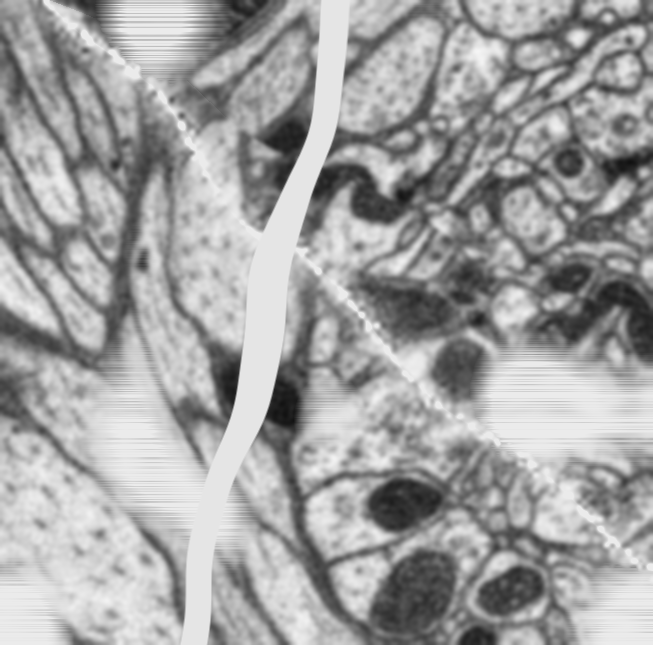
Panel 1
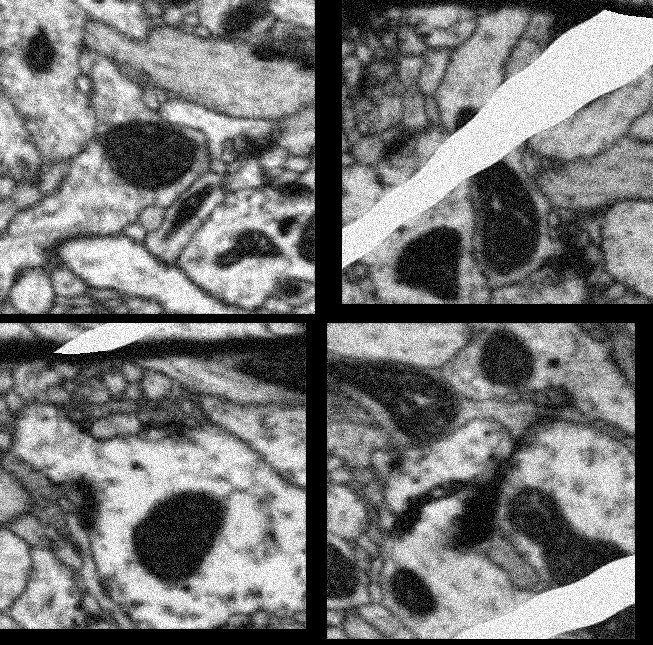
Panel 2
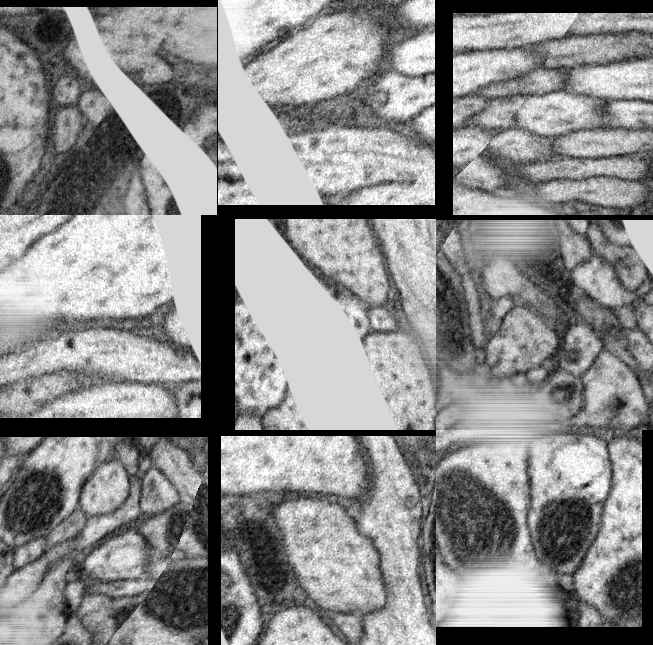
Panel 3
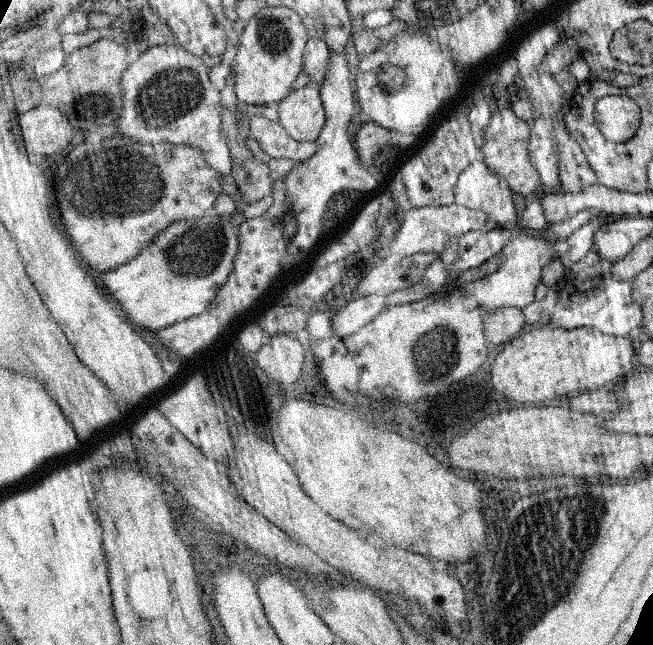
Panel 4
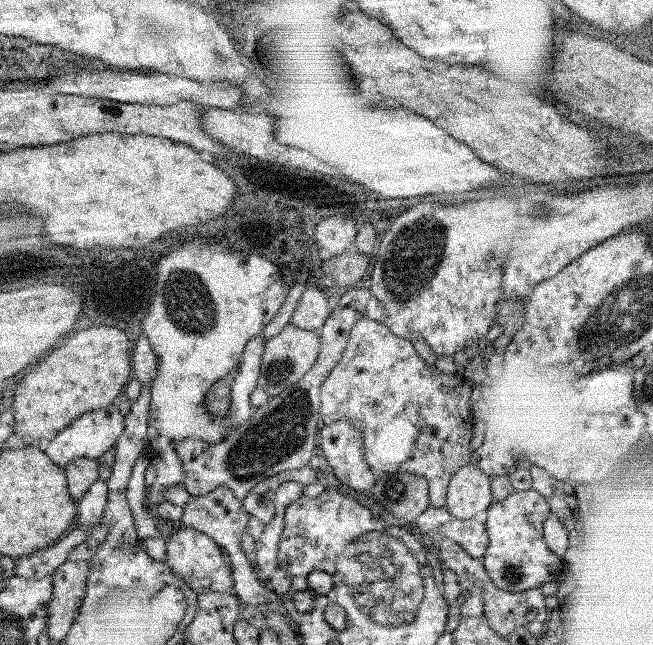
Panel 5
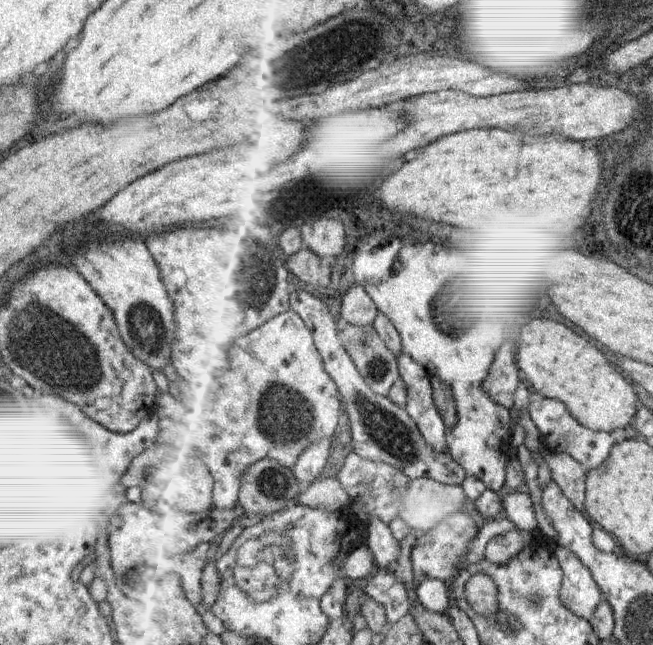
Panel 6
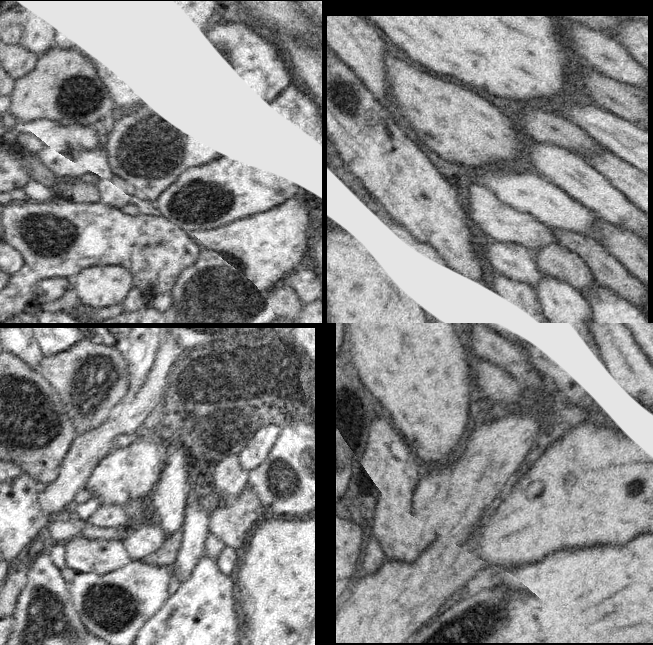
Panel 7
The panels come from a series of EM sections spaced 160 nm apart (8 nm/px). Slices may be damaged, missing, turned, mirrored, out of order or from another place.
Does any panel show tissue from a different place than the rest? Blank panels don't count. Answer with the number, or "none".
2

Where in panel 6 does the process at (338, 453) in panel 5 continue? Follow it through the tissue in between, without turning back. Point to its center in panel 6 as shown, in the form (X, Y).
(312, 464)

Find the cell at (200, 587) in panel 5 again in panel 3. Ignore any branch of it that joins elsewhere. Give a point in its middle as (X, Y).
(526, 339)

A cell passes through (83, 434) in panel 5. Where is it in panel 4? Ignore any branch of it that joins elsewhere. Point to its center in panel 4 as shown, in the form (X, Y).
(610, 305)

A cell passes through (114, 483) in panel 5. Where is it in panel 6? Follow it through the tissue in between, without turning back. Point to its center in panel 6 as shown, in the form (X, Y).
(531, 586)

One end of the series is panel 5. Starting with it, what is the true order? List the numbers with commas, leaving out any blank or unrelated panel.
5, 6, 4, 1, 3, 7

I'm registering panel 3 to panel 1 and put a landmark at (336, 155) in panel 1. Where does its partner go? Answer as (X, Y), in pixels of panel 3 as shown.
(265, 603)

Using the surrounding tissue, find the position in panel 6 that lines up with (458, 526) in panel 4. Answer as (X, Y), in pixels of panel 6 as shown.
(549, 188)

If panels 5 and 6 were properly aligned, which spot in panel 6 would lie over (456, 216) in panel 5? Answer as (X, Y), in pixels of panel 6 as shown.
(195, 228)

